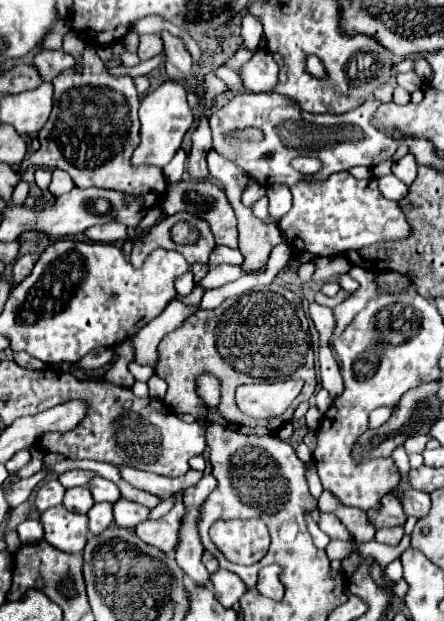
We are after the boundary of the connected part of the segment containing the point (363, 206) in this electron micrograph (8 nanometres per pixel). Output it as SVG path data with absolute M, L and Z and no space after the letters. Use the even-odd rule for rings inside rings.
M339 172L339 174L329 176L327 182L323 182L321 186L315 186L313 190L307 188L305 182L301 182L301 184L295 184L291 188L291 192L293 192L293 208L289 210L287 216L283 216L283 220L279 220L277 226L283 232L283 236L287 238L285 242L289 244L289 248L295 252L309 252L313 256L335 256L335 254L345 254L349 250L361 250L361 248L377 244L377 242L403 240L411 234L411 226L409 226L403 210L399 208L397 202L387 200L379 192L377 178L359 180L359 178L351 176L349 172Z

